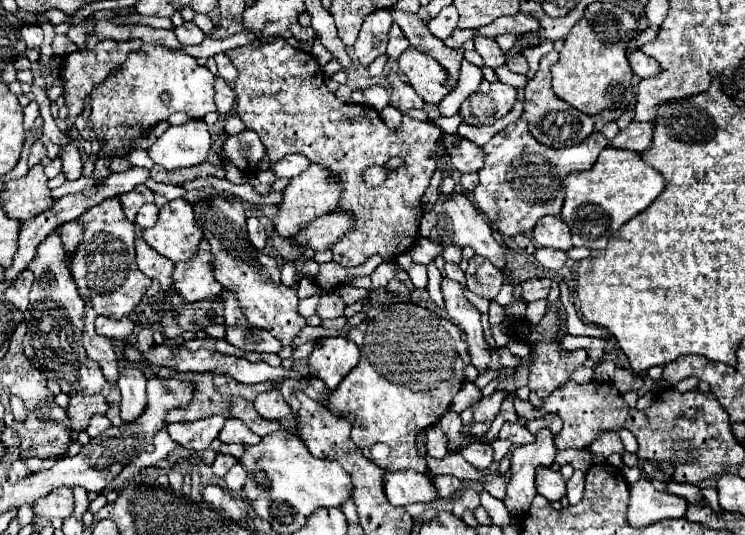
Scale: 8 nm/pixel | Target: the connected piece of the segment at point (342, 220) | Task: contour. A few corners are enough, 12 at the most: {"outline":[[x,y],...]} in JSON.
{"outline":[[353,211],[321,215],[295,235],[299,245],[331,249],[355,225]]}

